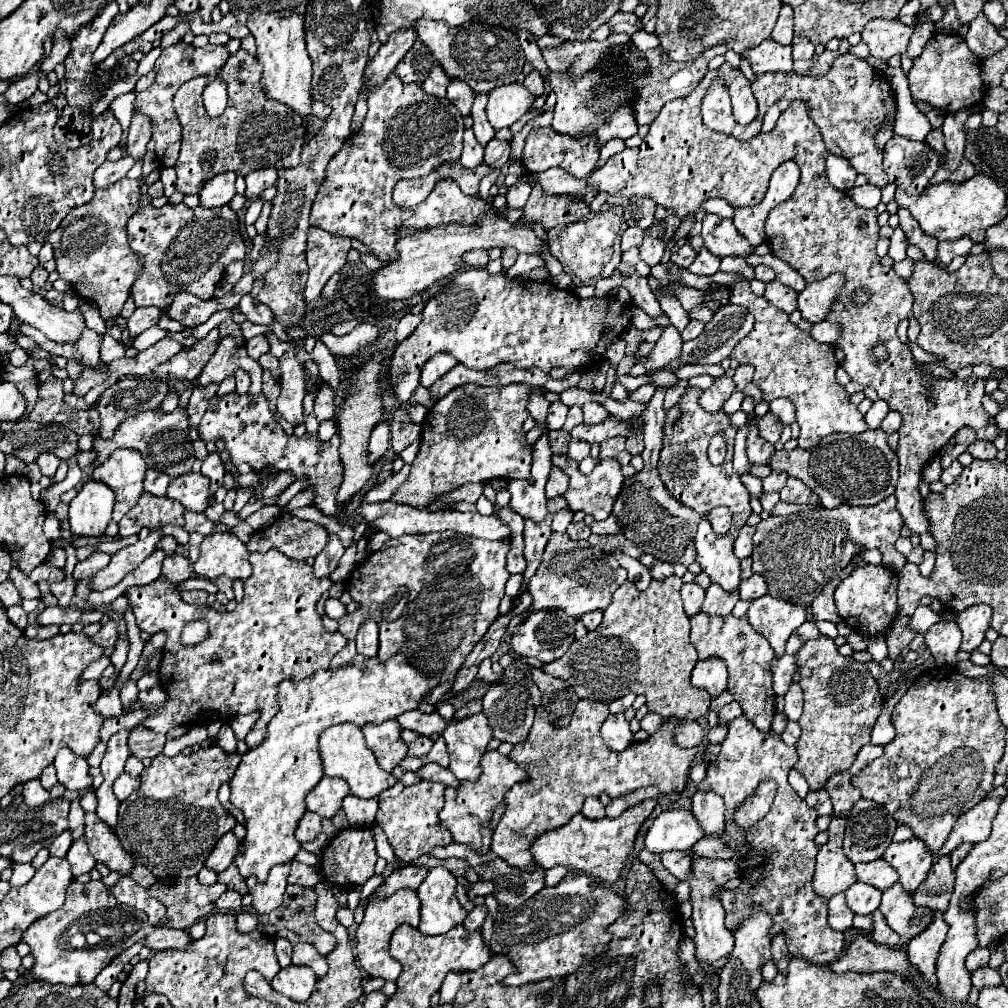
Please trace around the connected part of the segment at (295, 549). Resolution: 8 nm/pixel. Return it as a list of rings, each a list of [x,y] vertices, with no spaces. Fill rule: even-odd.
[[[289,513],[279,515],[279,519],[253,533],[247,549],[265,553],[269,549],[279,549],[291,559],[309,559],[317,557],[319,551],[327,545],[327,529],[313,521],[297,519]]]

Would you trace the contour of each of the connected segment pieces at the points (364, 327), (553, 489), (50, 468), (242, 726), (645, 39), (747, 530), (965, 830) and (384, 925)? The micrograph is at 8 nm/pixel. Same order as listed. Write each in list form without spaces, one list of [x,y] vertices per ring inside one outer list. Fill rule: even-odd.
[[[361,323],[351,333],[343,335],[343,337],[335,337],[331,333],[321,335],[321,341],[337,357],[355,355],[355,353],[371,347],[377,339],[379,339],[379,327],[377,325],[371,325],[371,323]]]
[[[553,467],[551,469],[551,475],[549,475],[549,481],[547,481],[547,497],[549,499],[553,499],[553,497],[559,497],[559,495],[563,495],[565,491],[567,491],[567,487],[569,487],[569,479],[567,479],[567,475],[561,471],[561,469],[557,469],[557,467]]]
[[[43,453],[43,455],[39,455],[39,459],[37,459],[37,465],[39,465],[41,473],[47,475],[47,477],[53,477],[53,475],[55,475],[59,463],[61,463],[59,457],[55,457],[55,455],[51,455],[51,453]]]
[[[251,713],[251,715],[241,715],[241,717],[235,717],[231,721],[231,729],[237,737],[237,751],[243,755],[245,753],[245,735],[249,733],[249,729],[253,727],[255,721],[259,719],[259,713]]]
[[[637,31],[637,35],[631,35],[631,41],[641,51],[647,51],[647,49],[653,49],[659,45],[659,39],[651,33],[645,33],[645,31]]]
[[[743,525],[739,529],[739,535],[735,539],[735,557],[737,559],[745,559],[751,555],[751,549],[753,549],[753,543],[751,543],[751,537],[755,533],[755,527],[751,525]]]
[[[987,797],[979,805],[975,805],[967,813],[963,813],[957,819],[947,843],[941,847],[939,855],[949,855],[955,847],[959,847],[963,843],[975,845],[975,843],[981,843],[983,839],[987,839],[987,835],[991,833],[991,821],[997,815],[997,807],[999,807],[999,799]]]
[[[403,889],[395,891],[387,899],[369,899],[365,907],[365,917],[357,927],[357,959],[369,977],[383,977],[385,981],[397,981],[401,973],[401,963],[389,955],[389,939],[391,933],[401,923],[409,923],[413,927],[419,925],[419,899],[415,891]]]

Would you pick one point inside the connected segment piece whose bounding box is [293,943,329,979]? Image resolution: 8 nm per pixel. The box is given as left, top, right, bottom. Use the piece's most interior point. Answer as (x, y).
(303, 954)

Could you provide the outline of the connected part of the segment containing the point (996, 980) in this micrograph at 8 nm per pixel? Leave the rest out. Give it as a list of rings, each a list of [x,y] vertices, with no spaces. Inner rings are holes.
[[[981,967],[981,969],[973,971],[973,973],[971,973],[971,981],[973,981],[973,985],[975,985],[977,989],[983,989],[983,987],[997,987],[997,985],[1001,985],[1001,977],[999,977],[999,973],[997,973],[995,969],[991,969],[991,967]]]

